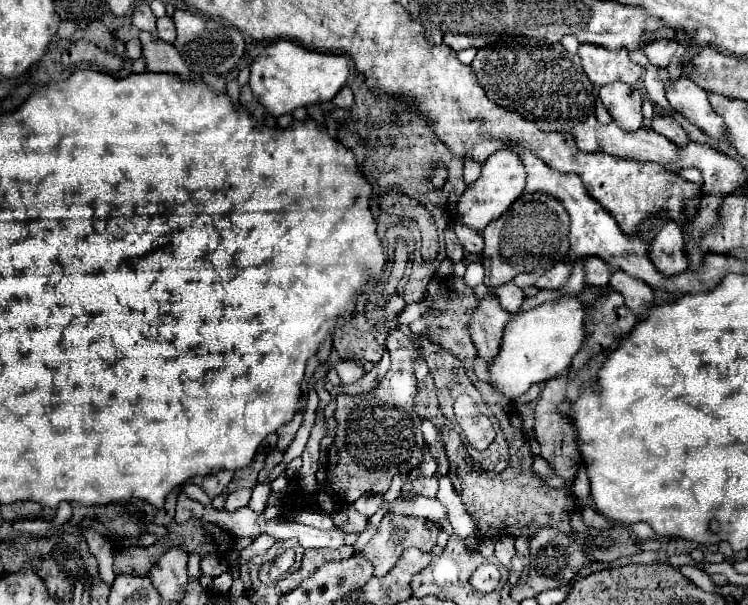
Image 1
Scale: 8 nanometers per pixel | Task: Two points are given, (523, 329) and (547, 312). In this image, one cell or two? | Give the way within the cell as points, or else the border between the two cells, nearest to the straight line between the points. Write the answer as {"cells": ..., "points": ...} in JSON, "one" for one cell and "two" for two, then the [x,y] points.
{"cells":"one","points":[[539,328]]}

